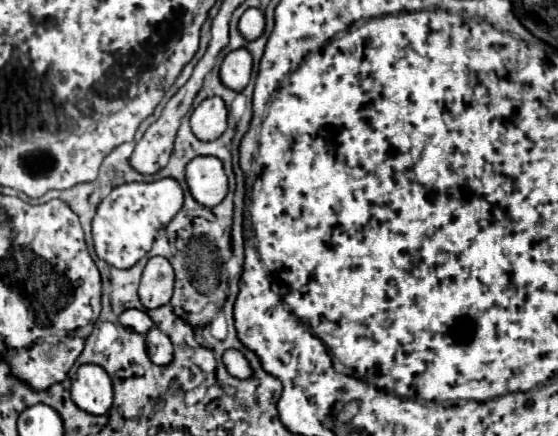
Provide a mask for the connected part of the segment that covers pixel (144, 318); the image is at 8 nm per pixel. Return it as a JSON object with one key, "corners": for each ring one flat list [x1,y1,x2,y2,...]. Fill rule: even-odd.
{"corners":[[125,310,119,316,119,322,137,334,145,334,153,326,153,320,143,310]]}

